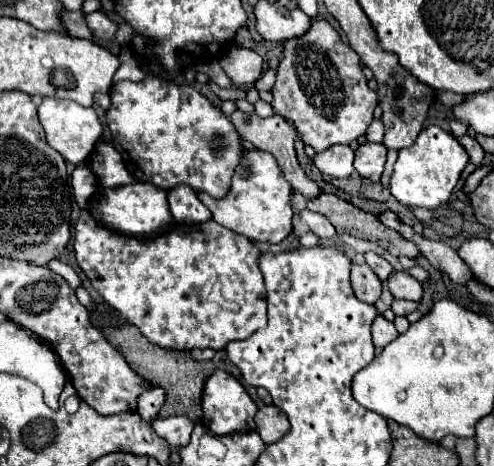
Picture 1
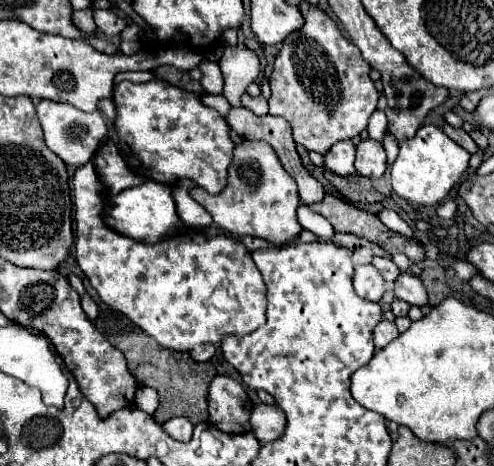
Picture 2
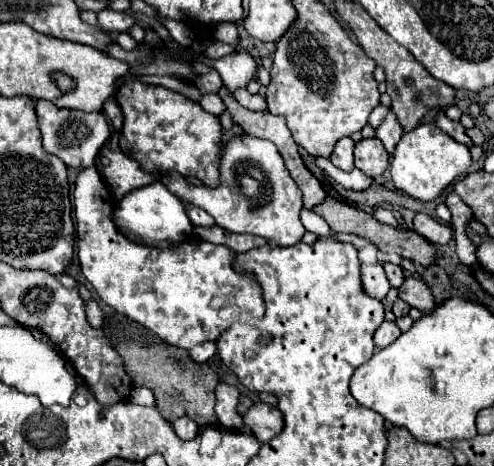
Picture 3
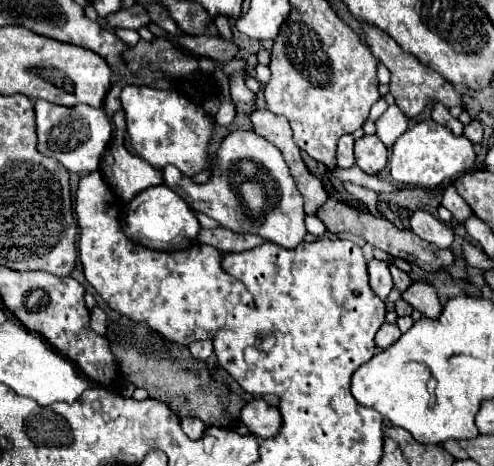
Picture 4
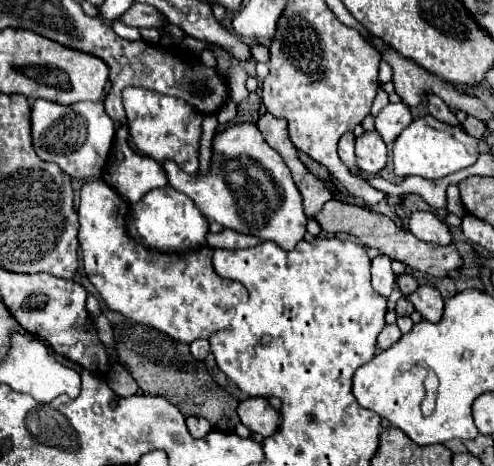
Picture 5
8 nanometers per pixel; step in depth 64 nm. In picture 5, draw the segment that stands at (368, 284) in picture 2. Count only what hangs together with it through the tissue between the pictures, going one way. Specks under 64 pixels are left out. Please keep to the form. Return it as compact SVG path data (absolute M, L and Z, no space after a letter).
M378 256L372 260L372 288L388 298L392 288L396 284L396 274L390 268L390 258L388 256Z

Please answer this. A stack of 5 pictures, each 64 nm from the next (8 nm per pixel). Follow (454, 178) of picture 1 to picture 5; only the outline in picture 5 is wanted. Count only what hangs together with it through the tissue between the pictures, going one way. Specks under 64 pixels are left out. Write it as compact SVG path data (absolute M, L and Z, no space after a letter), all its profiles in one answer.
M434 116L414 120L394 142L392 162L398 178L422 176L426 180L440 180L452 172L472 166L478 160L478 140L468 136L462 128L444 124Z

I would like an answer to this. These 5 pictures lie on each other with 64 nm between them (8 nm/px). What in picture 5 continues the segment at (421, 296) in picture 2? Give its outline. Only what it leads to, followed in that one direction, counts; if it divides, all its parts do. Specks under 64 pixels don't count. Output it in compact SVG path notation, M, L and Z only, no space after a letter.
M418 286L416 292L412 292L410 296L406 296L408 300L412 300L414 308L422 314L422 318L426 318L428 322L438 322L442 318L444 312L444 302L440 292L434 286Z

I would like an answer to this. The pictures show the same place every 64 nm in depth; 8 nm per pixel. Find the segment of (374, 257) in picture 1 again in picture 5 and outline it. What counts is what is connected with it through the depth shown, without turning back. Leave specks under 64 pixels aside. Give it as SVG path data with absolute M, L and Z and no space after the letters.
M398 274L398 276L396 276L396 284L398 284L398 288L400 288L400 292L402 292L404 296L412 294L412 292L418 288L418 282L416 282L410 274Z

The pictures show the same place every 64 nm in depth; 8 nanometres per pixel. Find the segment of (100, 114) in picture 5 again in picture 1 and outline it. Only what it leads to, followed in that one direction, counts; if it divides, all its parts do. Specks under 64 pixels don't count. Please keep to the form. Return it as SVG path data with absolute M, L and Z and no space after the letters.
M42 98L38 106L38 116L40 124L44 126L46 140L52 148L56 148L68 162L80 164L90 156L94 150L96 140L102 134L102 124L98 120L98 114L94 108L84 108L80 104L74 104L72 100L58 100L58 98Z

